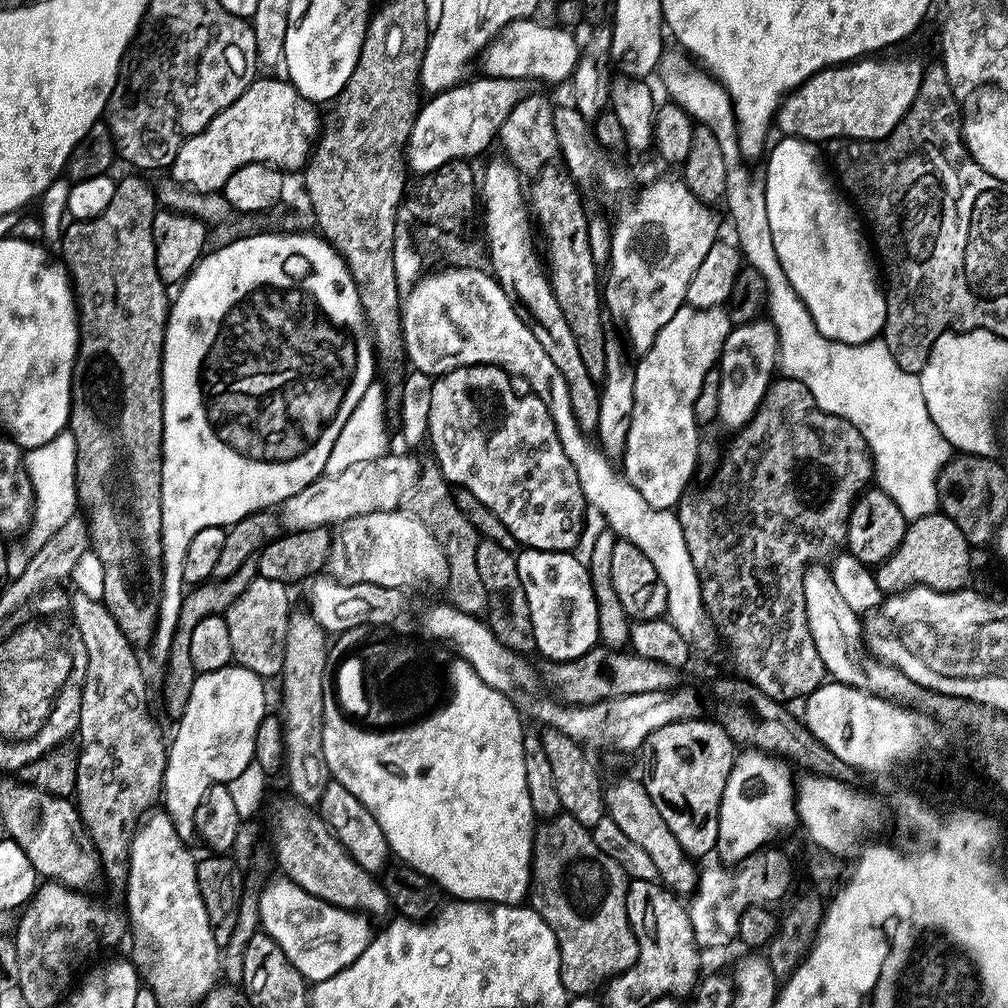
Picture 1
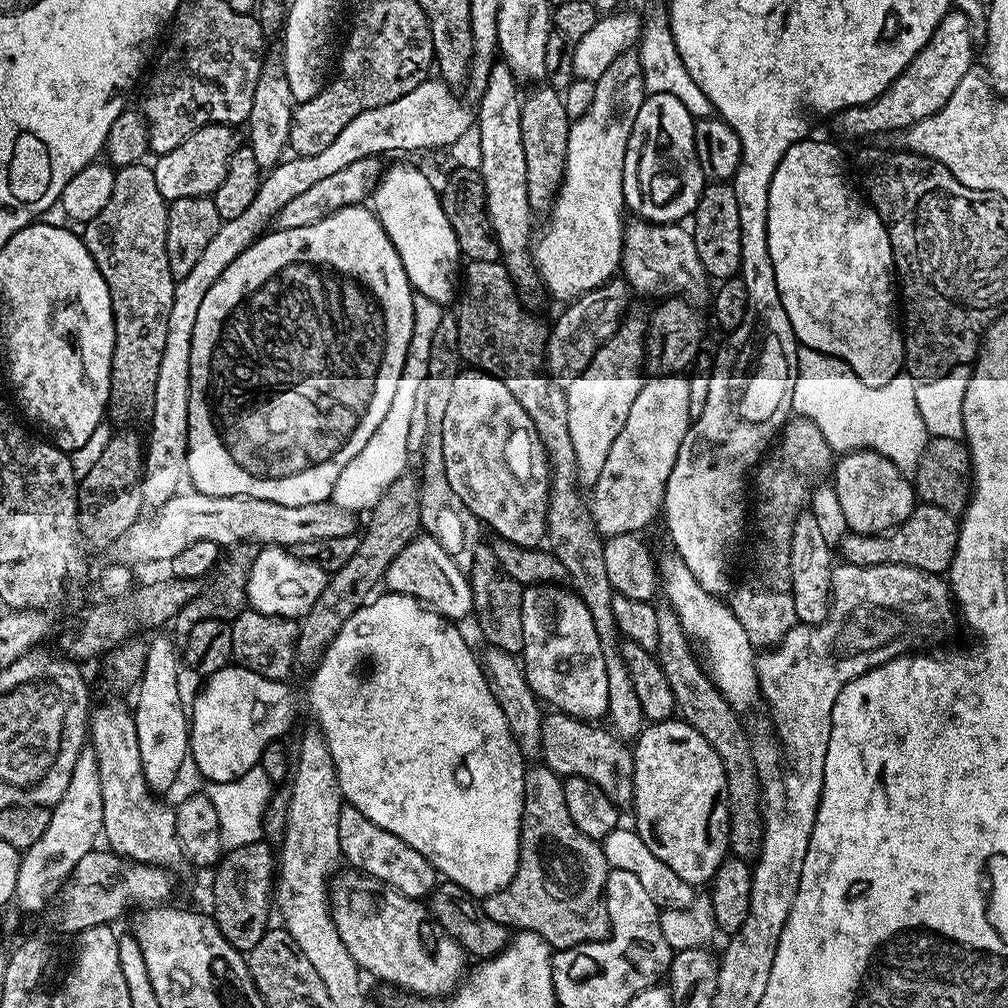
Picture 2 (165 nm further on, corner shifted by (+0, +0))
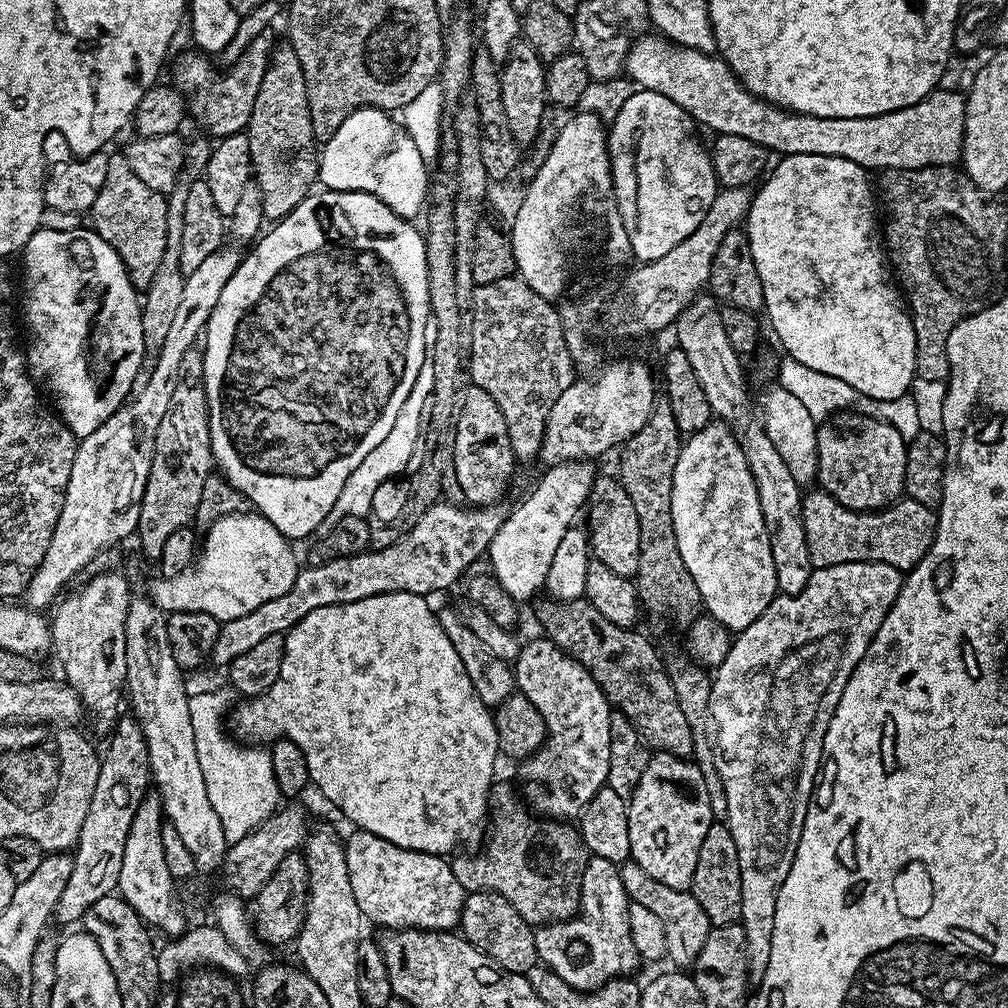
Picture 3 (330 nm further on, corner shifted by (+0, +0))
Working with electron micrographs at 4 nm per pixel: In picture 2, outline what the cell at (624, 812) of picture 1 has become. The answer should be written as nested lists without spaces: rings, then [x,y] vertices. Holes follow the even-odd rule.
[[[559,710],[549,711],[542,722],[540,756],[543,767],[558,773],[561,778],[581,776],[596,784],[610,802],[624,810],[632,803],[634,794],[634,758],[632,748],[619,740],[607,727],[596,728],[595,723],[577,720]]]

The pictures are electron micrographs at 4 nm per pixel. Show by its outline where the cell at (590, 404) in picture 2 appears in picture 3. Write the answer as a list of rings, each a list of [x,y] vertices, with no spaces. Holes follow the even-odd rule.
[[[582,459],[551,465],[548,473],[537,482],[536,489],[508,517],[500,520],[500,529],[490,542],[486,559],[492,565],[492,575],[498,578],[502,590],[506,590],[513,600],[531,601],[537,595],[535,592],[544,588],[558,545],[566,538],[566,530],[577,523],[576,515],[583,508],[585,511],[589,503],[598,472],[588,464],[591,463],[587,459]]]

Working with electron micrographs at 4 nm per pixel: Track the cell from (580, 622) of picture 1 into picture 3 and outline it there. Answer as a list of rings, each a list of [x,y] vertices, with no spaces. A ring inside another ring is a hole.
[[[539,639],[521,647],[514,661],[514,671],[516,688],[523,696],[530,698],[538,714],[542,714],[544,725],[548,727],[548,737],[536,753],[519,765],[518,788],[524,803],[537,817],[568,822],[579,817],[590,798],[594,798],[594,794],[598,794],[598,790],[607,785],[610,770],[610,718],[613,709],[586,666],[563,652],[552,640]]]

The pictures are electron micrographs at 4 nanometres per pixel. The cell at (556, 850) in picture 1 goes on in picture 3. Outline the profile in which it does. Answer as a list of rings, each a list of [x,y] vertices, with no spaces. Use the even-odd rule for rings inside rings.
[[[493,783],[490,793],[490,813],[488,816],[488,823],[490,822],[491,824],[488,845],[476,857],[472,854],[462,853],[455,855],[450,862],[454,870],[454,878],[458,879],[458,882],[461,883],[465,893],[497,892],[498,894],[502,894],[502,898],[506,898],[506,902],[510,902],[510,906],[514,906],[514,910],[518,910],[518,914],[522,914],[522,918],[526,918],[526,922],[530,925],[539,926],[541,924],[553,924],[556,920],[569,920],[571,916],[575,916],[580,911],[580,879],[584,873],[584,865],[587,864],[589,858],[587,848],[580,839],[579,829],[565,821],[535,816],[530,811],[528,805],[524,803],[521,793],[513,785],[512,788],[508,784]]]

